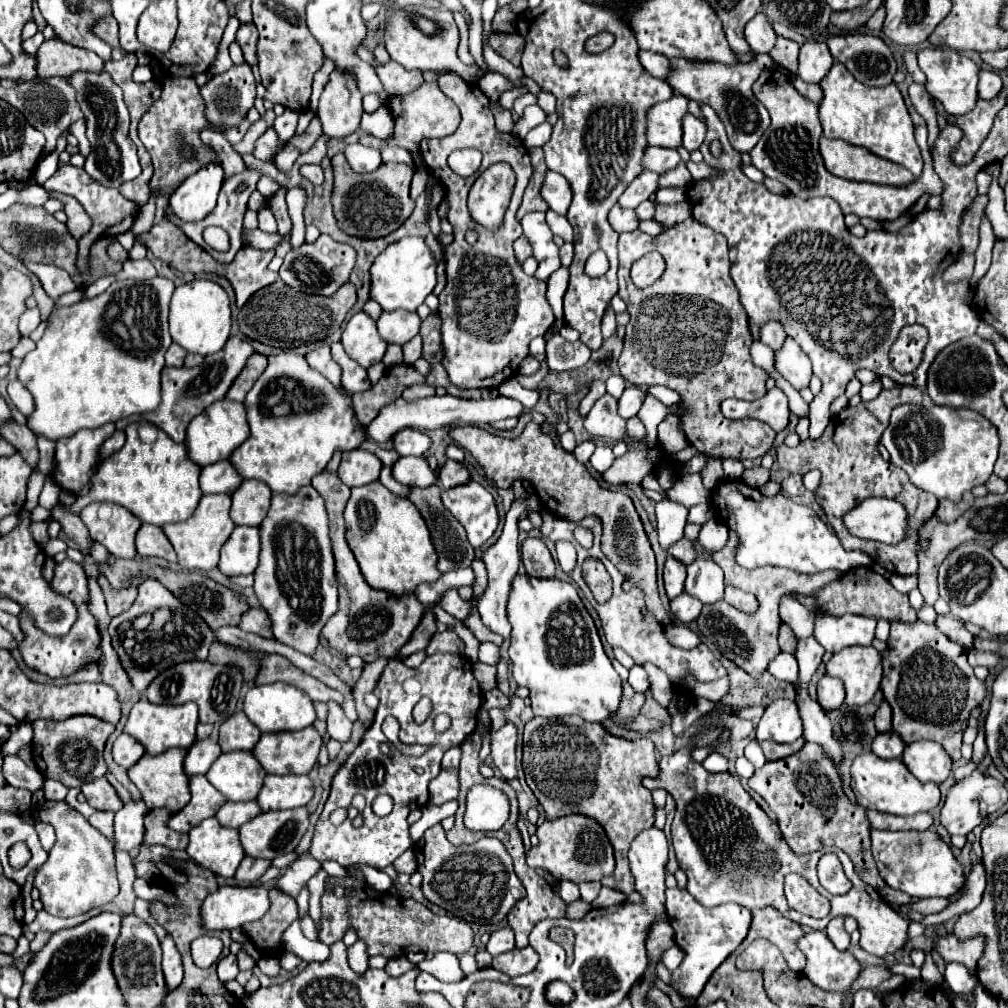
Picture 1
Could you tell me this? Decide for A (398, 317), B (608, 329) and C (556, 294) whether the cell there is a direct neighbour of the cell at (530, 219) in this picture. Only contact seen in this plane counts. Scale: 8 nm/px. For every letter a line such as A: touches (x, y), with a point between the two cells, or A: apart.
A: apart
B: apart
C: touches (552, 273)

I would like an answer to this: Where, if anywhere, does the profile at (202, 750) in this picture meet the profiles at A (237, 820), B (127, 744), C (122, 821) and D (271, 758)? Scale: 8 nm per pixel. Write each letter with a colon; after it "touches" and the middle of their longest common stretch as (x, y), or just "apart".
A: apart
B: apart
C: apart
D: apart

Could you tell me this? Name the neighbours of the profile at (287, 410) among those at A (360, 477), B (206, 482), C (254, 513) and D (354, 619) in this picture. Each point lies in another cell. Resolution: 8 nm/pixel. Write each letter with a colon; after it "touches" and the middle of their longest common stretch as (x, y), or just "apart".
A: touches (349, 450)
B: touches (235, 469)
C: touches (261, 481)
D: touches (316, 474)

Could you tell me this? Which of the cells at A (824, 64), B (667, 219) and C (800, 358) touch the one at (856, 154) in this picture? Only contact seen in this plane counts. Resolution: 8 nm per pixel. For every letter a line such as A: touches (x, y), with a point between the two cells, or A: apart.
A: apart
B: apart
C: apart

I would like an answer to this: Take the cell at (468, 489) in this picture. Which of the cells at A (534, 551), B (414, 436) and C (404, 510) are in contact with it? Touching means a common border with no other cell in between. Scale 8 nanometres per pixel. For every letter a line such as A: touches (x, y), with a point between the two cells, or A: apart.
A: apart
B: apart
C: apart

